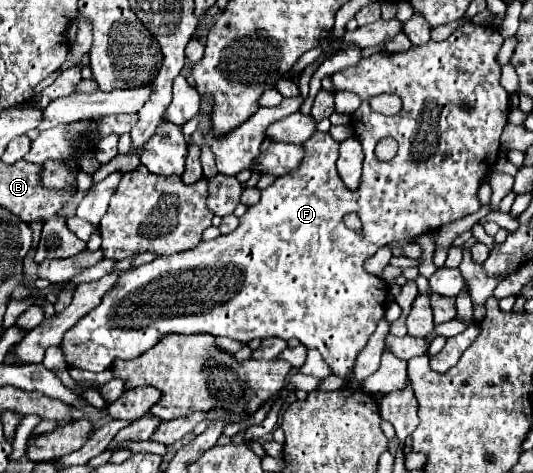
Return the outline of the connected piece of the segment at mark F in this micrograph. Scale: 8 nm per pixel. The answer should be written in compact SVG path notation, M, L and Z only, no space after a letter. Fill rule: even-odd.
M462 24L460 28L456 28L456 32L444 40L444 42L428 42L424 46L414 46L406 52L400 54L390 54L390 56L382 56L372 54L370 58L360 60L356 66L344 68L336 74L332 74L332 82L336 90L350 90L356 92L362 98L362 106L352 114L352 124L354 124L354 134L358 136L358 140L362 142L364 148L364 170L362 170L362 178L360 178L360 186L356 192L350 192L344 184L342 178L336 172L336 158L338 158L338 142L330 136L330 134L318 134L314 132L314 136L310 136L310 140L306 140L302 144L304 148L304 158L302 164L294 170L288 172L284 176L278 176L266 190L262 190L262 198L258 204L250 206L246 210L246 214L240 218L240 226L226 234L226 236L218 236L216 240L210 242L200 242L196 248L180 252L180 254L172 254L172 256L158 256L156 260L152 260L150 264L142 264L138 268L130 268L128 272L124 272L124 276L118 278L118 284L114 284L114 288L110 288L110 292L106 292L106 296L102 298L102 304L98 304L98 308L90 310L86 316L82 316L82 320L78 320L78 324L74 324L74 328L70 328L70 332L66 332L66 336L62 338L62 352L66 358L68 368L78 368L78 370L88 370L88 372L102 372L112 368L114 360L134 360L138 356L142 356L146 350L150 350L162 336L168 334L212 334L212 336L228 336L232 340L244 342L248 344L254 338L270 338L270 336L278 336L282 340L290 340L290 338L298 338L306 348L316 348L322 358L328 362L328 366L332 368L332 372L340 378L348 378L348 374L352 372L354 360L358 356L358 352L366 346L368 338L372 336L378 320L384 316L384 308L386 308L386 296L388 296L388 284L372 274L368 274L362 264L366 258L374 256L378 248L388 246L390 242L400 242L400 240L408 240L408 238L416 238L420 234L430 234L436 232L438 228L442 228L448 222L454 222L458 218L464 218L468 214L474 214L480 208L480 200L478 200L478 188L482 178L486 178L490 174L490 170L494 168L496 160L498 160L498 148L500 148L500 134L508 122L508 92L500 86L500 64L496 62L496 54L502 48L502 36L498 32L496 26L478 26L478 24ZM378 94L396 94L402 100L402 110L394 116L384 116L380 112L374 112L368 104L368 98L378 96ZM468 102L472 108L466 110L462 104ZM384 136L392 136L398 142L398 154L388 160L382 162L374 156L374 148L378 144L378 140L382 140ZM346 214L358 214L358 218L362 220L362 234L352 232L350 228L344 226L344 216Z

